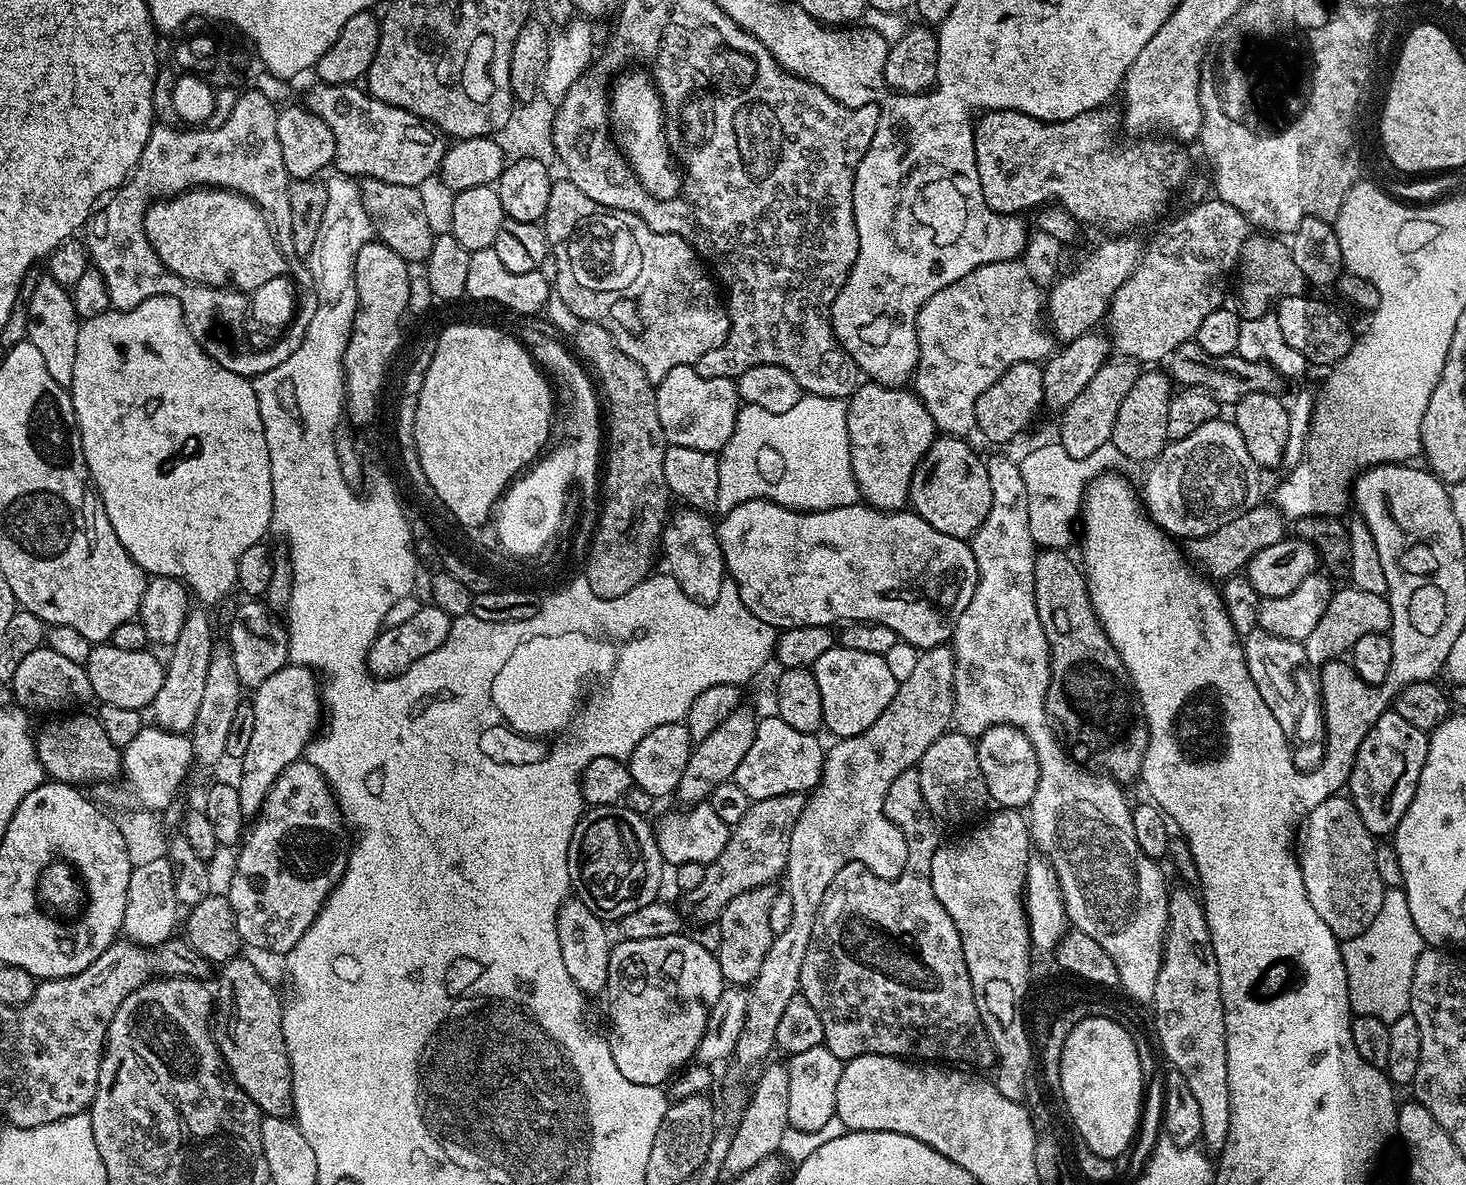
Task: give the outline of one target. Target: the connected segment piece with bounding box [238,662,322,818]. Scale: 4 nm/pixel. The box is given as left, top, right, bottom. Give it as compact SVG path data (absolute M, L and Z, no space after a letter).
M291 662L278 674L270 674L262 686L251 693L254 710L254 734L250 737L250 750L246 750L238 779L242 814L252 818L264 805L266 794L274 786L278 774L307 753L308 745L322 728L322 692L312 669Z

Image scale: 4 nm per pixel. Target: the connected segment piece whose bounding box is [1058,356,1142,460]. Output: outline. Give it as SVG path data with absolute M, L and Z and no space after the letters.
M1111 357L1099 368L1097 374L1094 374L1089 385L1070 402L1070 406L1061 411L1058 442L1070 457L1077 460L1088 458L1100 446L1111 441L1118 409L1122 406L1126 394L1133 388L1141 371L1139 363L1132 357Z

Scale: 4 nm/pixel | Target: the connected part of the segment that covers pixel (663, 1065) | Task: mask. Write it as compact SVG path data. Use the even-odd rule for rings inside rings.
M677 934L667 936L666 938L642 938L641 940L625 940L621 939L612 944L612 953L608 959L608 986L606 989L606 997L608 996L608 1016L612 1019L612 1036L610 1035L610 1043L612 1045L612 1057L618 1065L618 1070L622 1070L622 1075L630 1078L630 1082L638 1082L642 1086L663 1085L663 1080L671 1081L689 1063L688 1060L697 1055L700 1050L700 1043L704 1037L704 1031L708 1025L708 1015L712 1012L712 1007L720 1001L720 996L724 993L726 981L720 963L716 960L716 953L706 950L706 946L700 944L699 939L692 940L685 934Z

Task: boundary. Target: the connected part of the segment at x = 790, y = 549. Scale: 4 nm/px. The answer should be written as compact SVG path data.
M751 500L750 502L742 502L738 506L734 506L734 510L723 513L719 517L718 527L716 530L716 537L720 543L720 549L724 555L724 567L727 575L730 577L731 583L736 585L736 589L740 591L740 600L751 610L751 612L758 618L762 618L762 622L766 622L770 627L783 630L785 628L802 628L805 624L822 624L825 626L837 626L843 620L869 620L872 624L881 624L884 628L889 628L896 636L901 636L908 644L913 644L919 650L927 650L929 648L938 648L947 645L951 641L953 632L956 631L956 623L962 614L962 610L966 610L966 606L970 606L970 598L974 598L974 590L976 589L976 582L980 579L978 570L976 569L976 559L972 553L971 547L965 541L954 538L950 534L942 534L938 530L934 530L934 526L930 526L930 522L923 520L921 516L917 516L915 511L901 510L898 512L880 512L876 508L870 508L863 502L857 502L850 506L842 506L834 510L822 510L821 512L795 512L793 508L784 508L780 504L775 504L772 500Z

